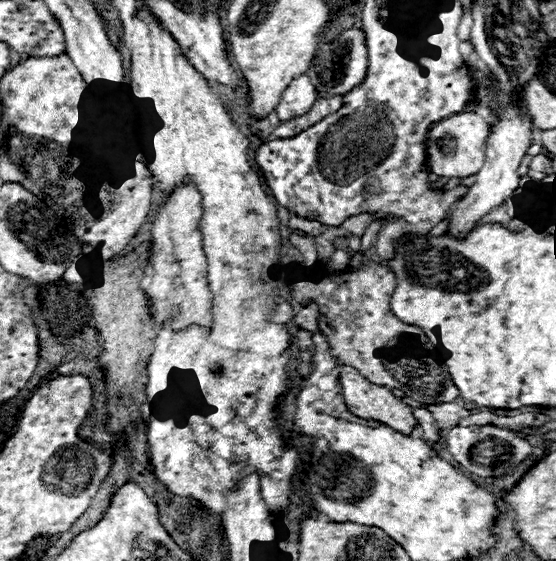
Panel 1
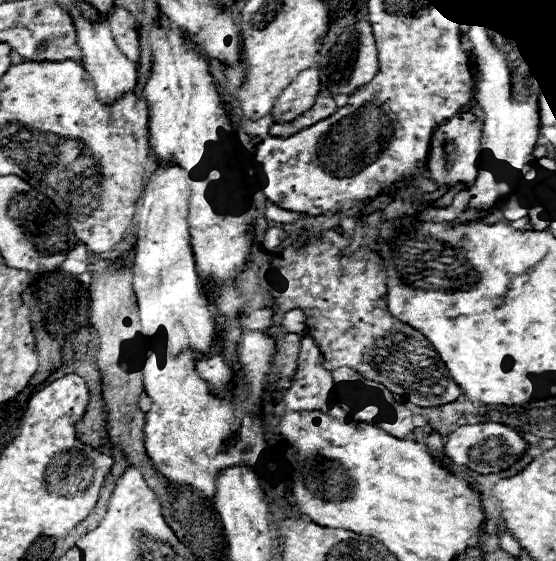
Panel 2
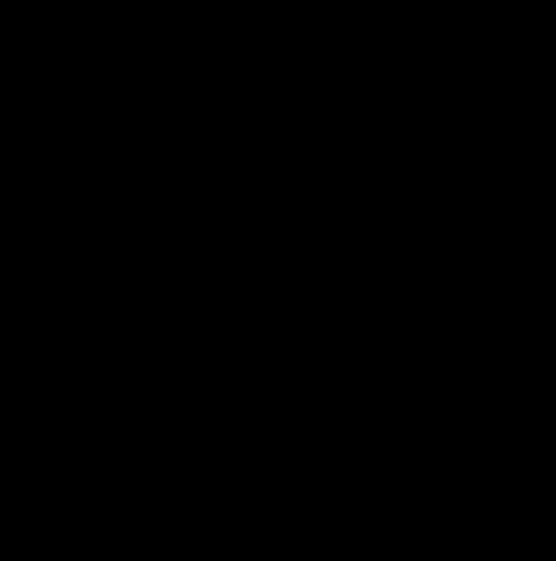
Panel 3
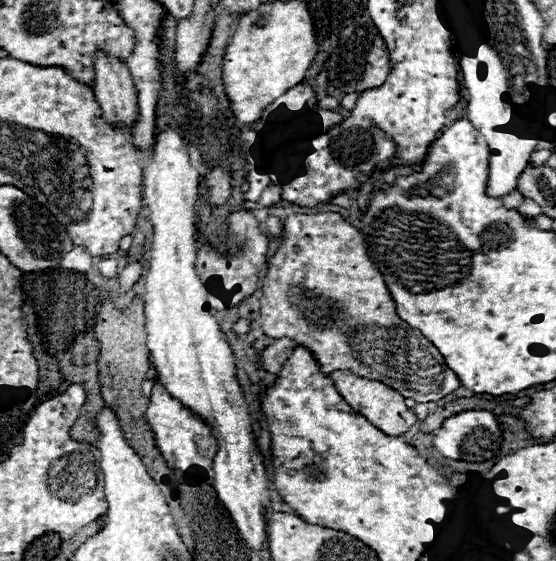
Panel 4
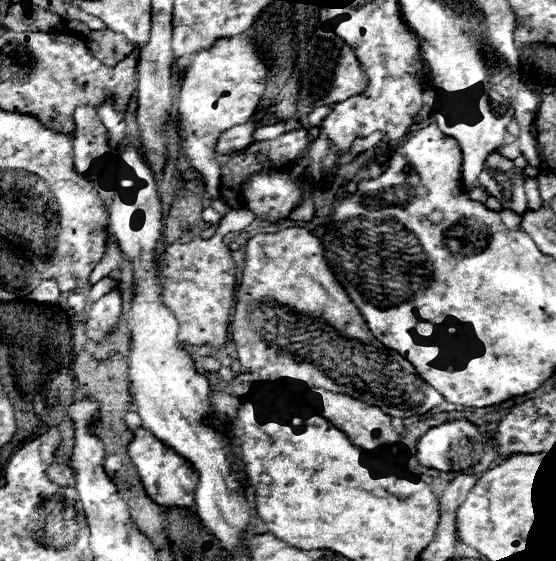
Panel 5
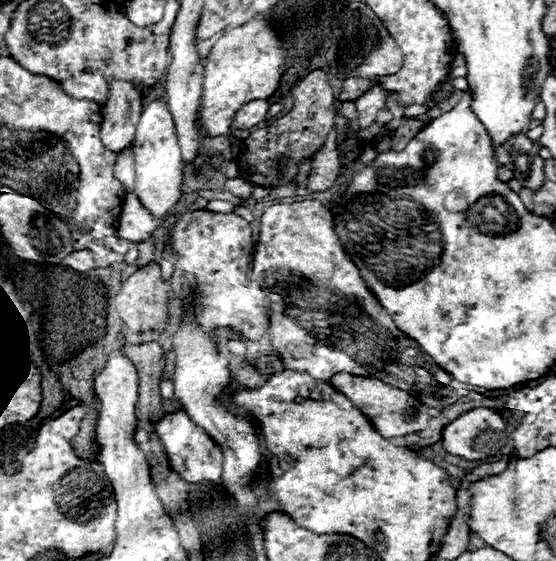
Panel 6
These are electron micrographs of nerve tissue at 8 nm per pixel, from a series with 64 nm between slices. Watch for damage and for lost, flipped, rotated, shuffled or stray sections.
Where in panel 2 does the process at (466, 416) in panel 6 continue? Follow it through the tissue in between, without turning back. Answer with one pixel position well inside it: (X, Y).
(485, 448)

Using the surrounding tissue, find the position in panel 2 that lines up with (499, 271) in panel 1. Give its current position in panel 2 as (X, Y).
(499, 273)

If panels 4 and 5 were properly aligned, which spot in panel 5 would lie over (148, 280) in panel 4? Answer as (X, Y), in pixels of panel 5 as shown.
(120, 312)

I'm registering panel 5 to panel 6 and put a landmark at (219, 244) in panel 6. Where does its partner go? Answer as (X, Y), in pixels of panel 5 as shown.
(202, 275)

